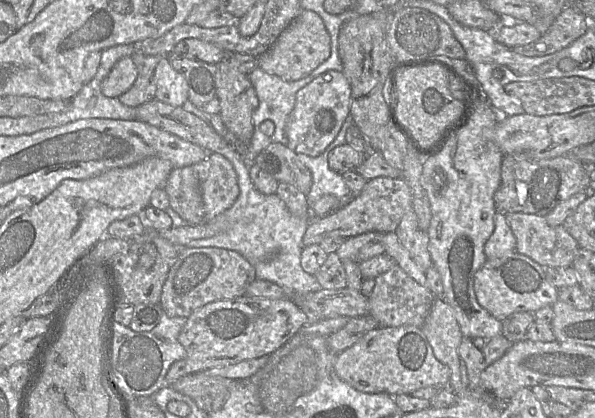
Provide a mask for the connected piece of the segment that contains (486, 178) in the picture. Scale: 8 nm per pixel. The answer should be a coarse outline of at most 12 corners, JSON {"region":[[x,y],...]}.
{"region":[[478,101],[423,160],[428,251],[462,335],[501,321],[475,274],[495,227],[500,114]]}

